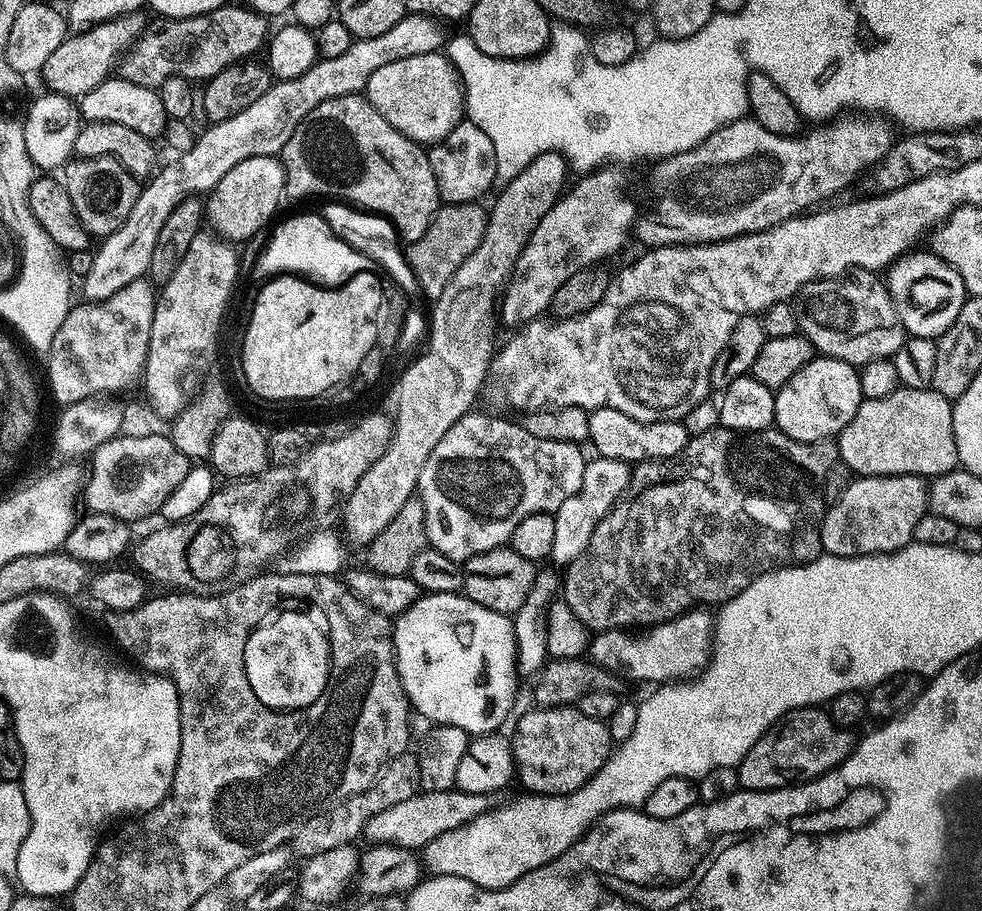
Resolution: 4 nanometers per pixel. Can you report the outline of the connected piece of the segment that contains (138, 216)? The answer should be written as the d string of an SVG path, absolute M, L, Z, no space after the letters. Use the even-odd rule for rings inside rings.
M406 14L394 22L386 34L378 34L378 38L353 39L346 54L341 54L339 58L317 59L300 77L277 79L268 87L266 94L262 94L262 98L250 102L250 106L234 114L234 118L226 118L217 124L209 123L208 129L193 139L192 149L177 159L180 160L177 164L168 164L164 169L161 167L141 187L140 196L124 225L103 237L101 244L104 245L95 249L90 270L82 277L83 299L95 302L110 298L110 294L118 294L122 286L141 279L148 272L154 242L158 242L158 230L162 230L162 222L166 222L176 203L184 199L186 194L211 192L225 176L226 170L234 170L234 166L238 166L238 162L246 162L246 158L279 157L298 122L302 122L302 118L306 118L314 106L330 98L363 93L367 89L370 74L374 74L379 67L390 66L390 62L398 62L398 58L414 58L418 54L441 51L446 36L431 26L436 27L425 17Z

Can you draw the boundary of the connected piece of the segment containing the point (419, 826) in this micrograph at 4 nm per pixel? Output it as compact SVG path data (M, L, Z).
M452 789L450 791L421 791L404 802L398 802L389 810L376 815L367 823L365 839L375 844L394 844L400 848L422 850L436 837L450 830L458 830L458 826L466 826L479 816L493 812L502 804L501 793L470 794Z

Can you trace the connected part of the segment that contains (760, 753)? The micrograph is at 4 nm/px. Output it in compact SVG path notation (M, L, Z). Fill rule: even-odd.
M813 706L810 708L799 708L788 713L783 720L779 720L769 732L746 754L746 758L740 765L740 788L744 790L767 790L769 788L787 788L790 784L798 784L805 780L812 780L831 768L837 768L844 759L852 753L854 747L853 733L837 727L834 721L829 718L823 707Z

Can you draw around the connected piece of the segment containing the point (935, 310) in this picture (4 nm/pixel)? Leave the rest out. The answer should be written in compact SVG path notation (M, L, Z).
M909 251L897 258L887 269L888 293L894 302L899 327L903 328L909 337L939 338L954 322L954 318L958 318L958 310L962 310L966 299L964 284L958 273L945 260L927 251L916 251Z

